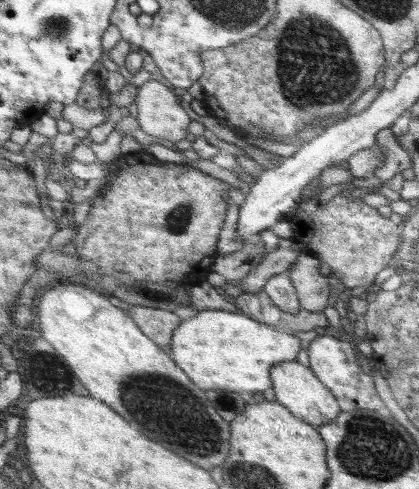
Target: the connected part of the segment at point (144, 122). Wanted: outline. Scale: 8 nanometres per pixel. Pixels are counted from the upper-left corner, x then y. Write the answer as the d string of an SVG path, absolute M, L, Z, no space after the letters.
M155 79L137 88L135 103L140 128L150 136L170 140L174 144L185 139L190 118L180 106L176 94Z

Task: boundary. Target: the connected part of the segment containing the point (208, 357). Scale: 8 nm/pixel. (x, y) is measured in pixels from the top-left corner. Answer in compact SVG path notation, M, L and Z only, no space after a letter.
M216 309L190 314L184 319L174 329L167 351L198 388L263 393L272 388L274 366L296 361L300 340L244 313Z

